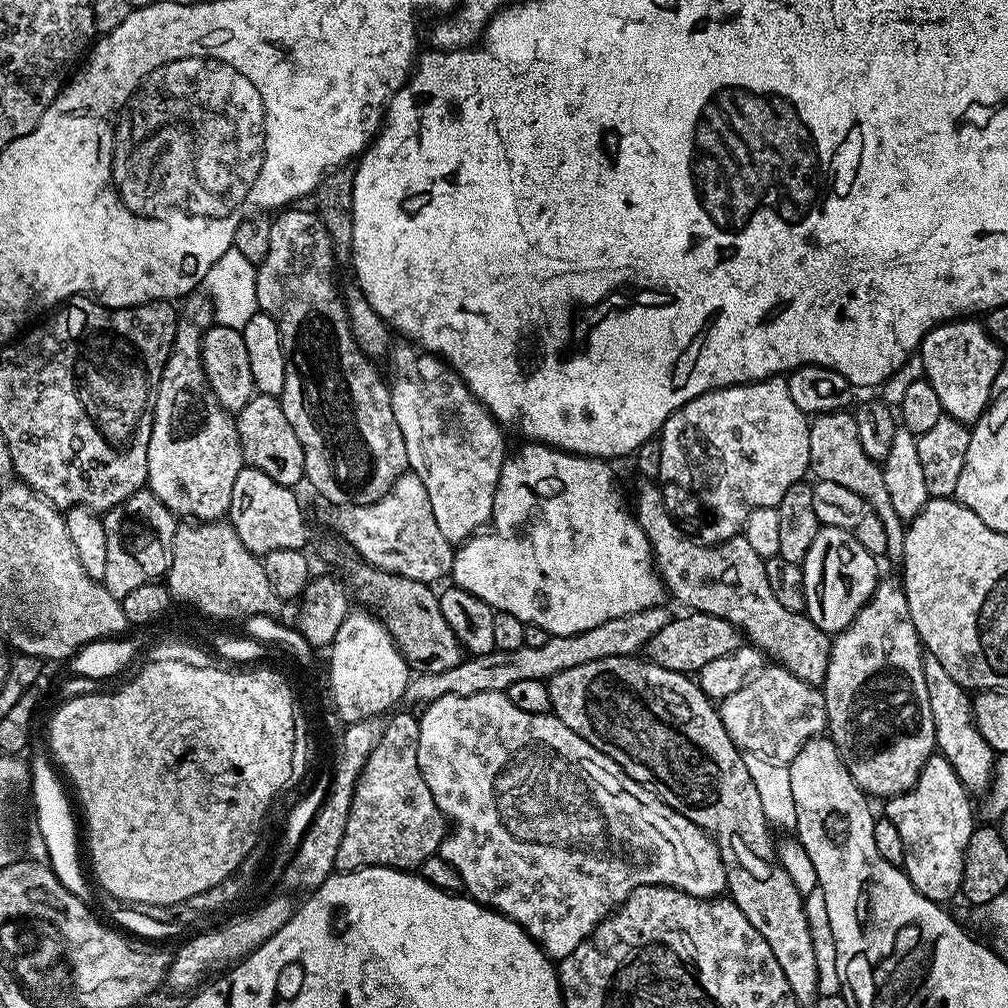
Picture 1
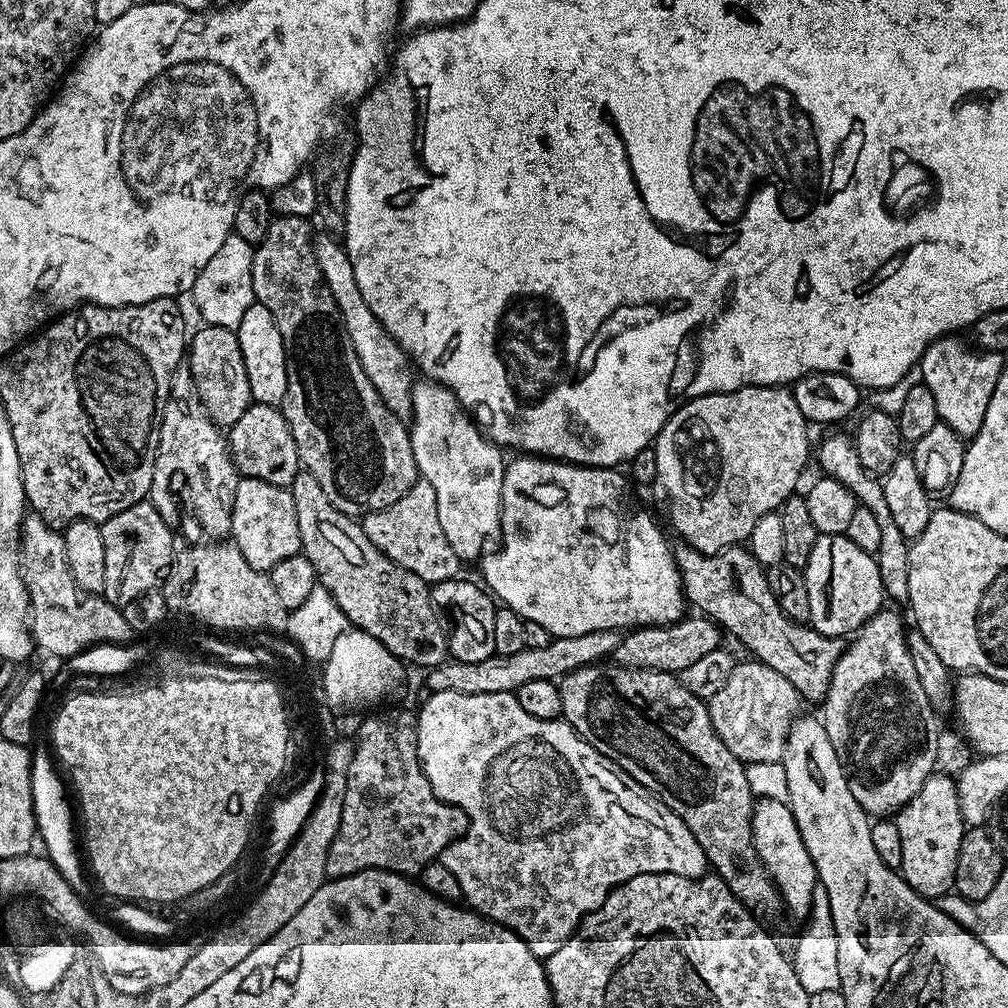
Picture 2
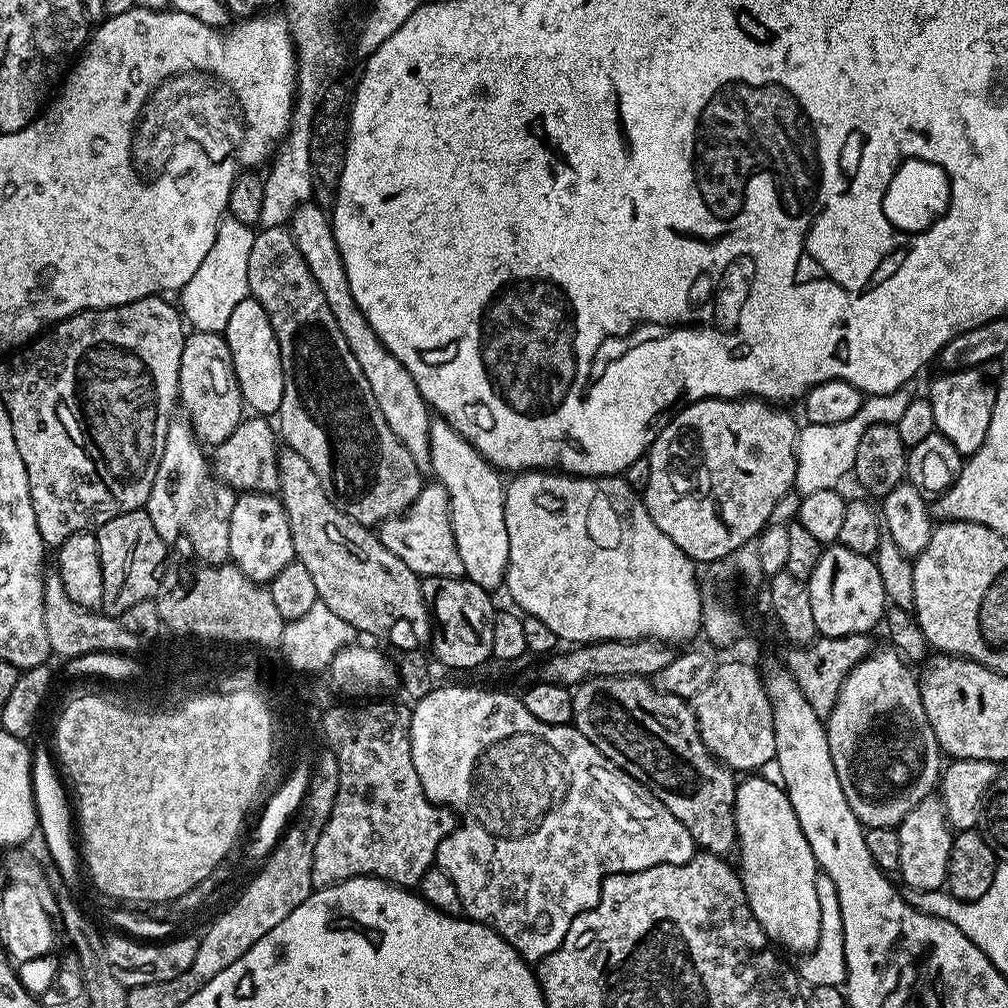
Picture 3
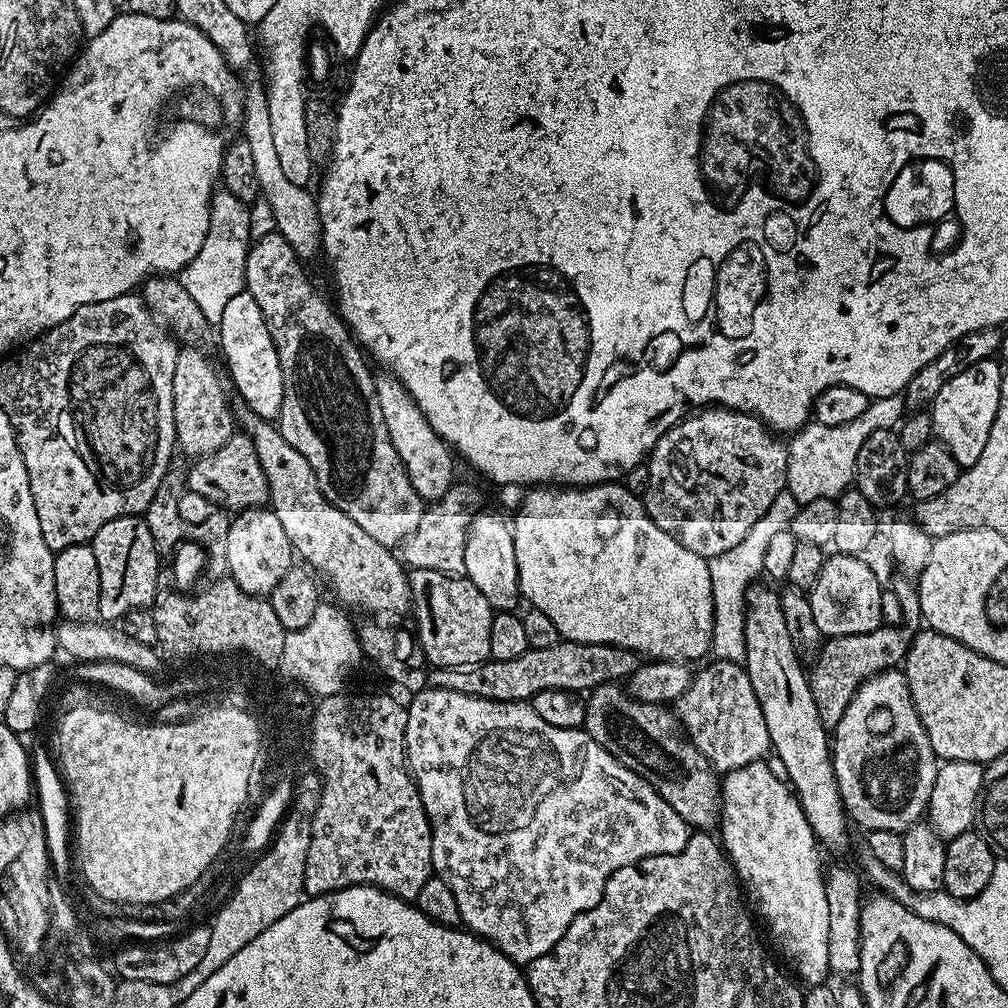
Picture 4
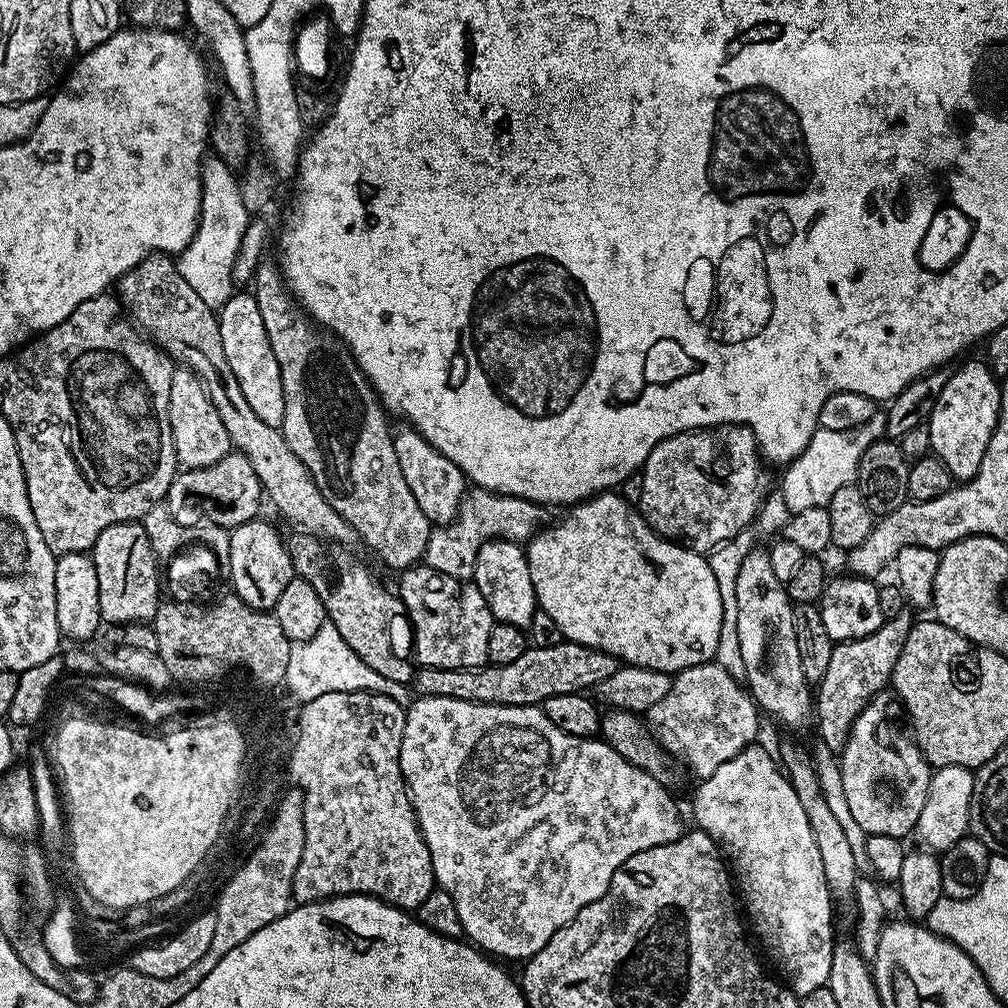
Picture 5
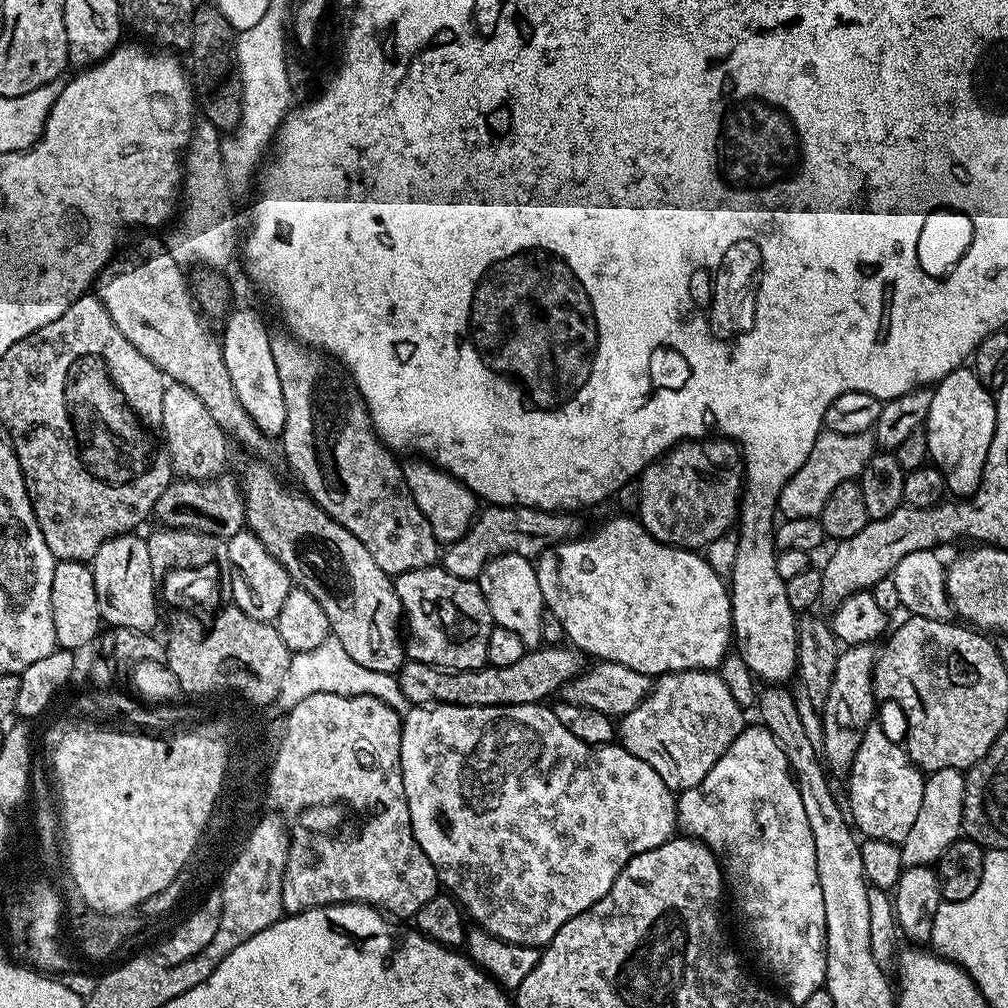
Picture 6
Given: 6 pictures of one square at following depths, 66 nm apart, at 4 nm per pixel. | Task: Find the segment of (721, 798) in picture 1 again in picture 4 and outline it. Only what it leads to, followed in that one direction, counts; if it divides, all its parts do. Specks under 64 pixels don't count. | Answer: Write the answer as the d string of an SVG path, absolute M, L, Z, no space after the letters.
M619 683L603 684L587 693L583 731L588 732L590 738L594 738L594 742L598 742L598 746L605 748L614 759L622 762L622 766L626 766L645 780L688 823L689 829L712 830L720 822L721 781L712 761L692 745L692 741L681 728L682 725L671 707L633 700L632 693Z

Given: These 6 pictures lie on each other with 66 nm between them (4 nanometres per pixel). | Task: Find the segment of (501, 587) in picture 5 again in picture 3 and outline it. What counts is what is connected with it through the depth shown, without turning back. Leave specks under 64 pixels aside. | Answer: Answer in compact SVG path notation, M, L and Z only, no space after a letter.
M433 419L430 426L430 446L432 463L430 472L435 479L444 485L448 492L448 501L452 507L452 529L458 546L458 555L462 558L464 576L473 580L478 586L495 590L504 584L504 575L510 558L510 538L506 534L506 514L504 513L505 481L500 481L501 473L493 464L473 446L464 435L454 430L444 420Z

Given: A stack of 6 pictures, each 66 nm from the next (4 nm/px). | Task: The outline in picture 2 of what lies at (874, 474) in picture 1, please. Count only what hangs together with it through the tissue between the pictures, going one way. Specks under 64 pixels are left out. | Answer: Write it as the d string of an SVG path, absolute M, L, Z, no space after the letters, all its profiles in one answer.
M836 432L833 436L826 437L824 445L820 448L820 464L824 467L823 475L833 476L835 480L842 482L842 486L846 486L846 490L854 494L857 505L874 514L878 522L878 550L874 555L878 574L882 574L884 595L889 601L907 601L910 594L910 554L908 553L910 541L904 537L902 530L898 530L898 525L894 522L890 506L886 503L883 483L869 474L866 466L862 466L861 460L858 459L855 439L844 432Z

